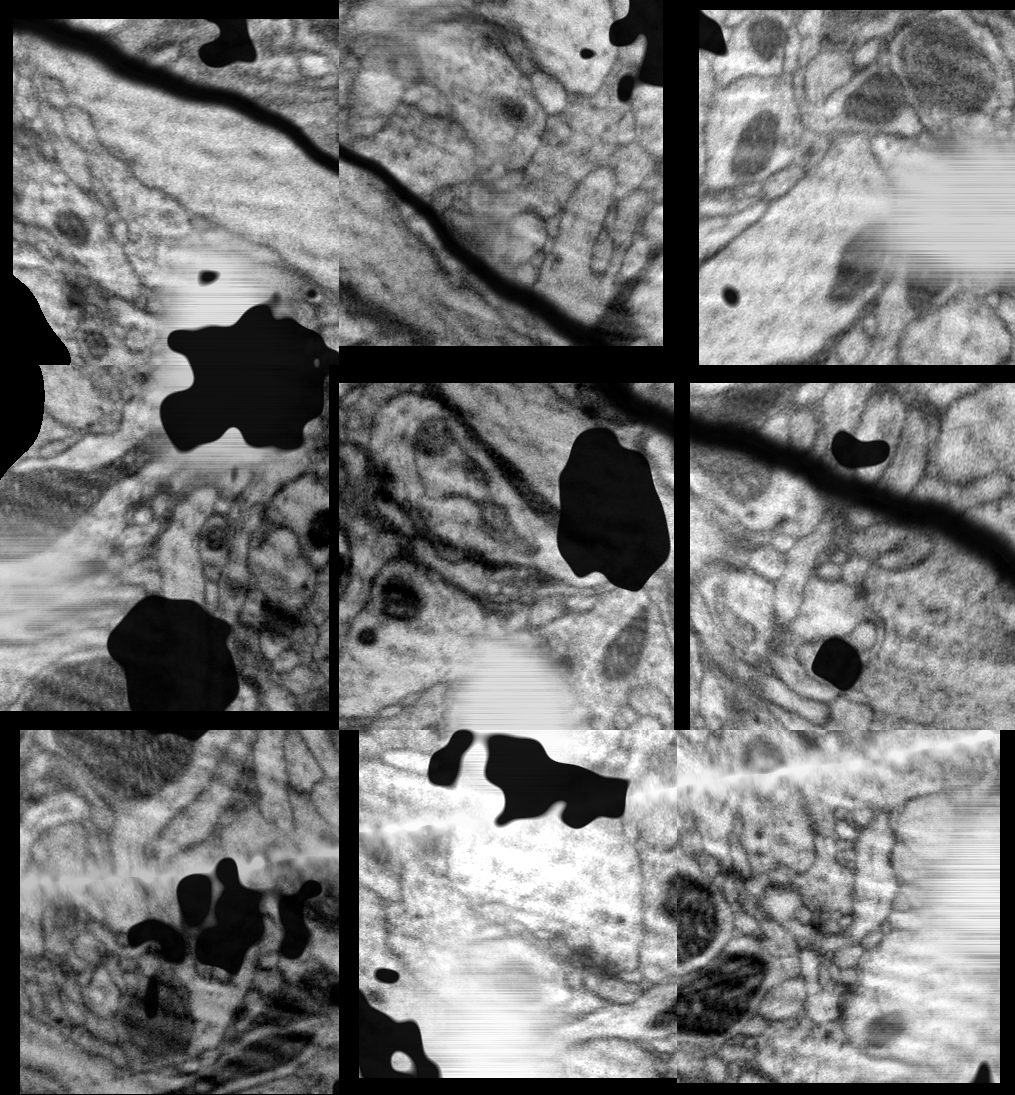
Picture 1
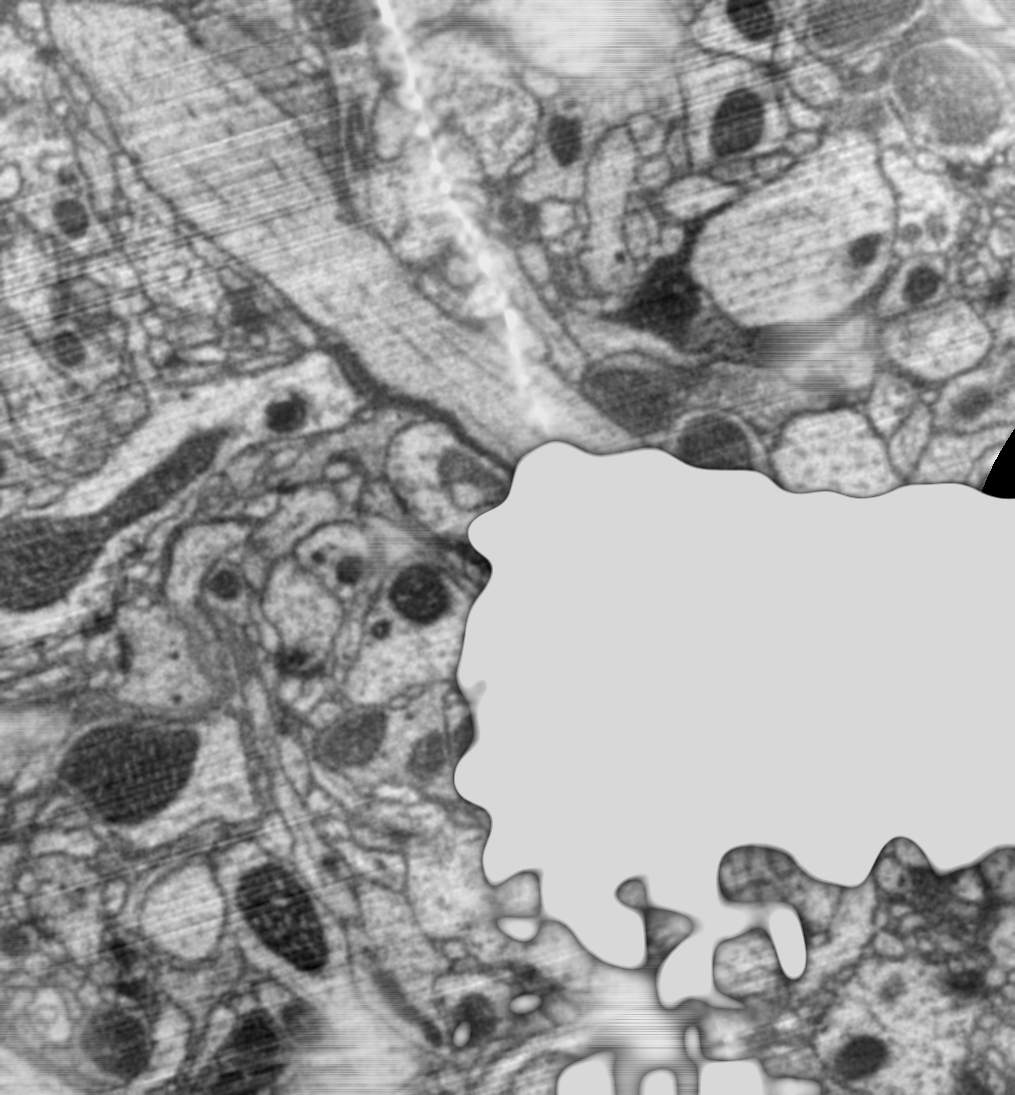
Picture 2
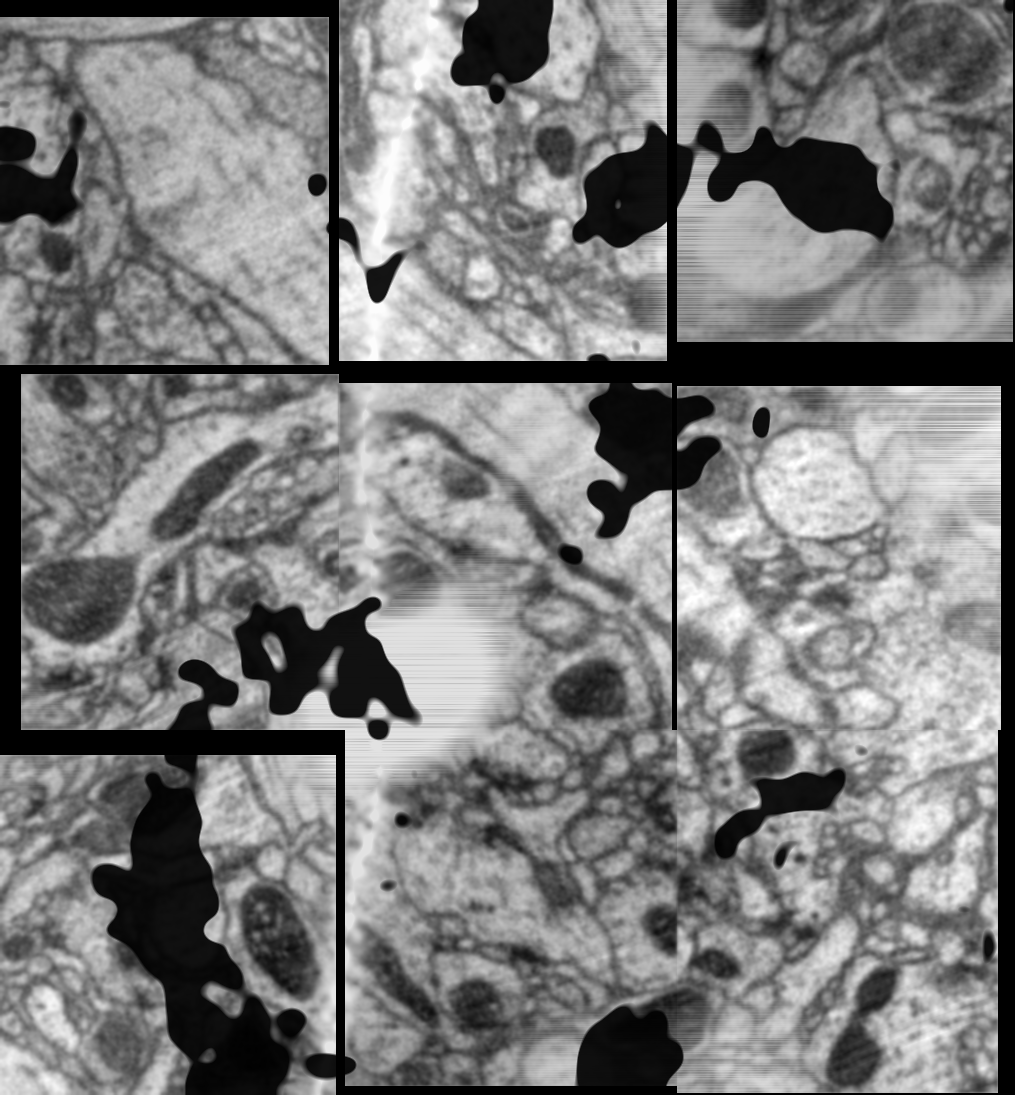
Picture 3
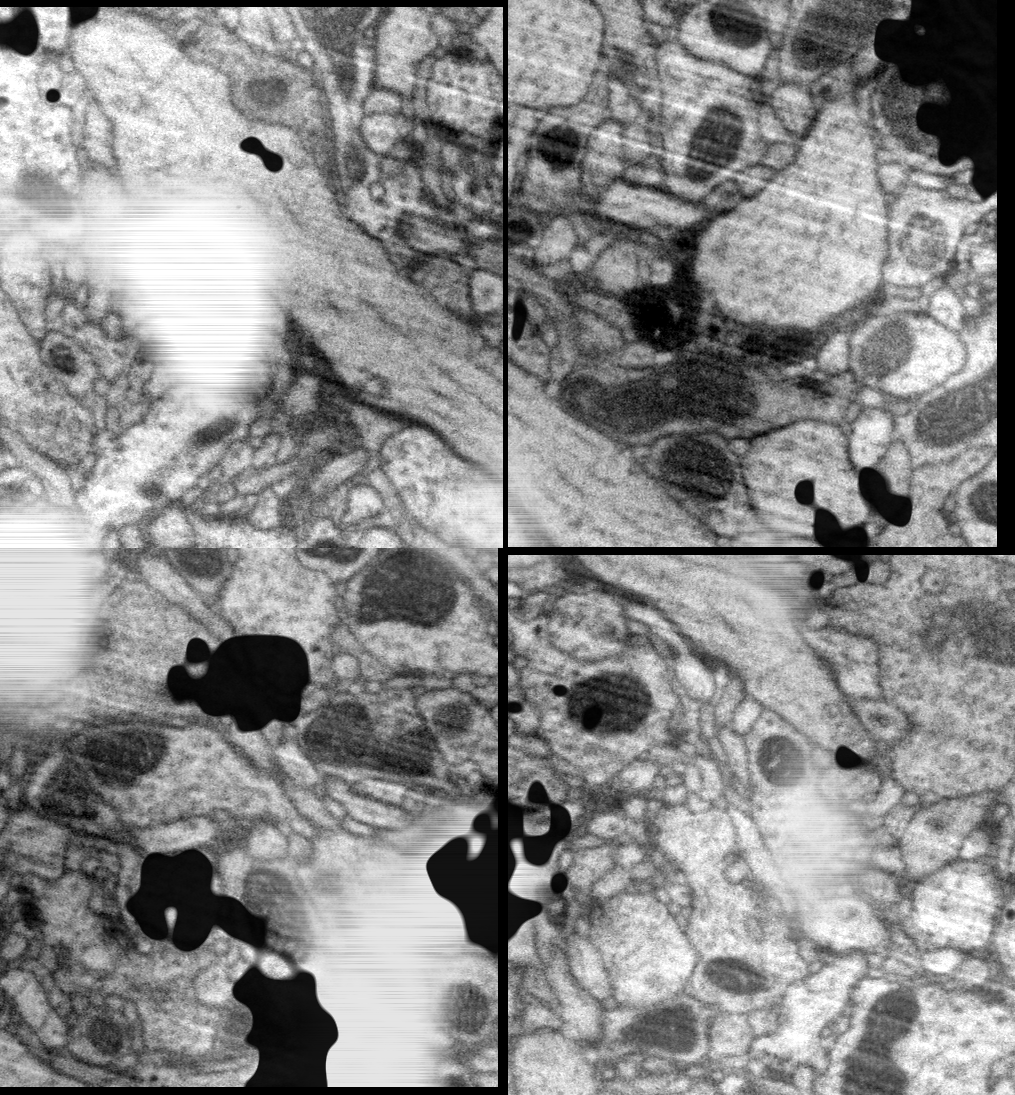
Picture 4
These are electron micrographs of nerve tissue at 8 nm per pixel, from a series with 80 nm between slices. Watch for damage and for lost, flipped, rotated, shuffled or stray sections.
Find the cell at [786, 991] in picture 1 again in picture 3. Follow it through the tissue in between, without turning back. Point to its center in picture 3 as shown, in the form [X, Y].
[735, 1026]

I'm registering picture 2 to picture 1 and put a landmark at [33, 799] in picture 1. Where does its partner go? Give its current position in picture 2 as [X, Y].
[29, 831]

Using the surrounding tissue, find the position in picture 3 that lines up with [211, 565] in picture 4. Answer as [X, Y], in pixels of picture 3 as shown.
[249, 597]

